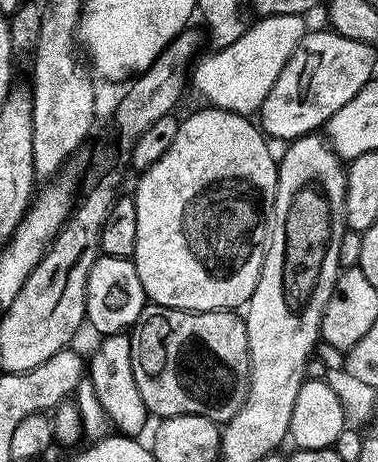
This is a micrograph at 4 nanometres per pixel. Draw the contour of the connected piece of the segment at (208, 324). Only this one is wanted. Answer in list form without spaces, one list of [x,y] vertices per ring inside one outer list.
[[[154,305],[137,324],[132,342],[136,386],[151,416],[158,415],[157,418],[163,420],[177,415],[195,415],[225,425],[244,409],[250,392],[250,354],[246,320],[241,314],[233,310],[181,311]]]

